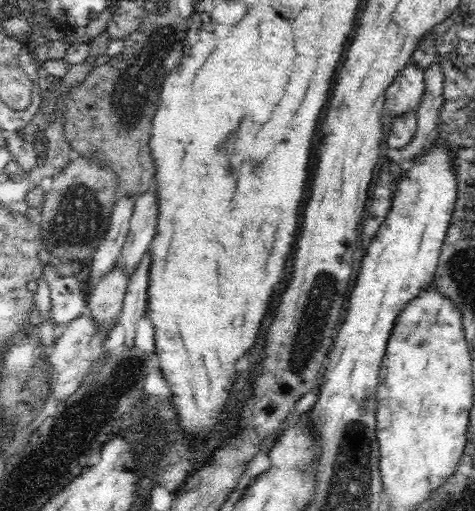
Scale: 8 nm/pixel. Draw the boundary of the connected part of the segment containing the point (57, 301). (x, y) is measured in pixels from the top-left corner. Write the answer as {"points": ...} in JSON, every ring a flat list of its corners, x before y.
{"points":[[51,261,44,266,43,275,49,283,52,310,50,317,60,332,65,331,75,318,87,310,88,301,81,288,81,280,74,276,60,276]]}

